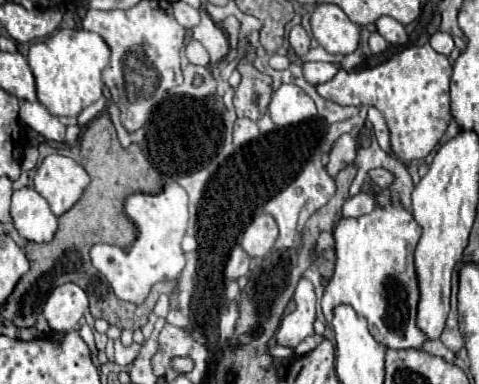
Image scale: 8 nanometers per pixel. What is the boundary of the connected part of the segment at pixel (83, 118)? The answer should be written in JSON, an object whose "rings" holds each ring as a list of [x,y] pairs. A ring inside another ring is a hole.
{"rings":[[[102,97],[102,99],[98,99],[94,105],[90,105],[90,107],[86,107],[80,115],[78,115],[78,123],[84,127],[84,125],[88,125],[92,119],[96,119],[102,111],[104,111],[104,107],[106,107],[106,97]]]}

